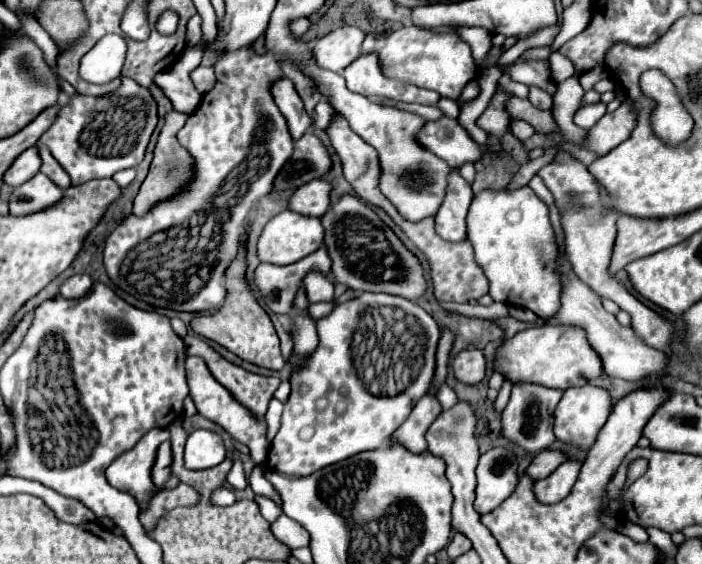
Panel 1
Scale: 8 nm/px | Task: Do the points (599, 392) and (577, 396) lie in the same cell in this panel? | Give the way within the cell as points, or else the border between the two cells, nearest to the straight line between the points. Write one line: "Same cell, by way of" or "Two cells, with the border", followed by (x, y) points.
Same cell, by way of (588, 393)

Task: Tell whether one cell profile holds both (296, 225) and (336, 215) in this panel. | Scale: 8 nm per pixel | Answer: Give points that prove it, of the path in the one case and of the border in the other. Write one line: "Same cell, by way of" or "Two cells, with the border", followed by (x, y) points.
Two cells, with the border (320, 218), (324, 232), (322, 245)

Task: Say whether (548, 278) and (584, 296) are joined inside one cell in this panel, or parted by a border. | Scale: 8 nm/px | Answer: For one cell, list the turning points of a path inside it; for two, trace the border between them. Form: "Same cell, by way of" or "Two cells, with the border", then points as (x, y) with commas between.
Two cells, with the border (547, 320), (550, 317), (552, 317), (552, 315), (555, 315), (560, 310), (561, 307), (562, 280), (558, 273), (556, 273), (557, 260), (560, 253)

